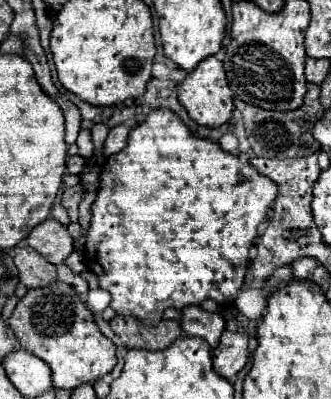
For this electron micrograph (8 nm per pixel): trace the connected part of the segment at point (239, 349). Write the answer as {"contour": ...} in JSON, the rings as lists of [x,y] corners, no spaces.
{"contour":[[[223,331],[219,345],[213,349],[213,369],[217,375],[231,379],[233,375],[237,375],[249,357],[249,343],[247,337],[241,333],[233,333],[233,331]]]}

